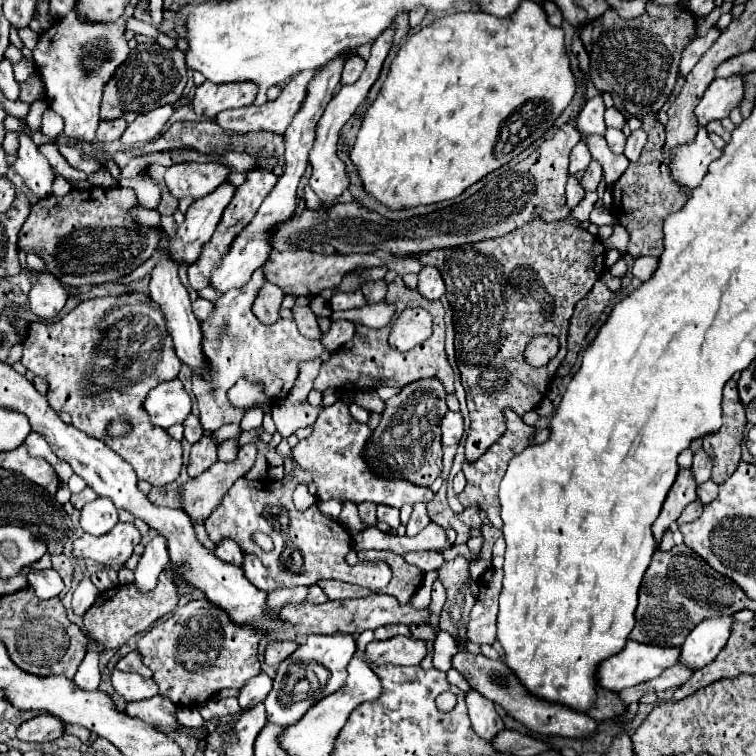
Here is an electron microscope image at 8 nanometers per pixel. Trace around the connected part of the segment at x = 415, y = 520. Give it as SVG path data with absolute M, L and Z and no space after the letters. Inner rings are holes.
M425 503L413 505L413 515L411 515L409 523L407 523L407 535L409 535L409 537L415 537L427 523L429 523L429 517L427 517Z

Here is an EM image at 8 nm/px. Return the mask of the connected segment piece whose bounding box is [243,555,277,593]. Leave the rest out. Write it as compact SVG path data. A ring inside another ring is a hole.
M245 555L243 571L245 571L245 577L247 577L255 587L259 587L261 591L271 593L271 591L277 589L275 581L267 575L263 563L259 563L259 559L255 559L255 555Z

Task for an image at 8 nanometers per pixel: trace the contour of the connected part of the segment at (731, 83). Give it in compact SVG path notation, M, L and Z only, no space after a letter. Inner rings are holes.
M735 75L729 79L715 79L705 95L701 97L699 105L695 107L695 117L699 127L705 127L711 121L721 121L737 107L743 99L743 77Z

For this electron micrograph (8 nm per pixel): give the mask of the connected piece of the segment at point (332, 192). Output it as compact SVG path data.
M389 27L387 31L383 31L383 35L379 35L379 39L375 39L375 43L371 45L371 57L367 59L367 67L363 71L363 75L359 77L357 83L353 85L345 85L341 87L331 103L327 105L327 109L323 111L319 123L317 123L317 139L315 139L315 145L311 149L311 155L309 155L309 163L313 165L313 173L311 173L311 179L309 179L309 187L315 191L315 195L321 199L321 201L335 201L343 191L347 191L349 187L349 175L345 171L345 165L343 161L337 157L337 139L339 139L339 131L341 127L349 121L349 117L355 113L355 109L365 101L369 89L373 87L373 83L377 81L379 77L379 71L383 67L383 61L391 49L391 43L393 43L393 35L395 35L395 27Z

